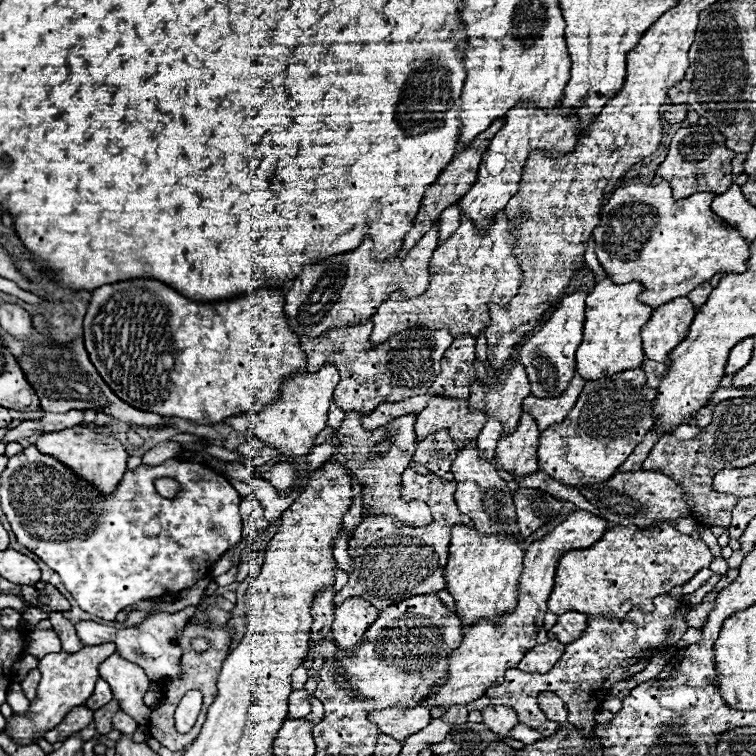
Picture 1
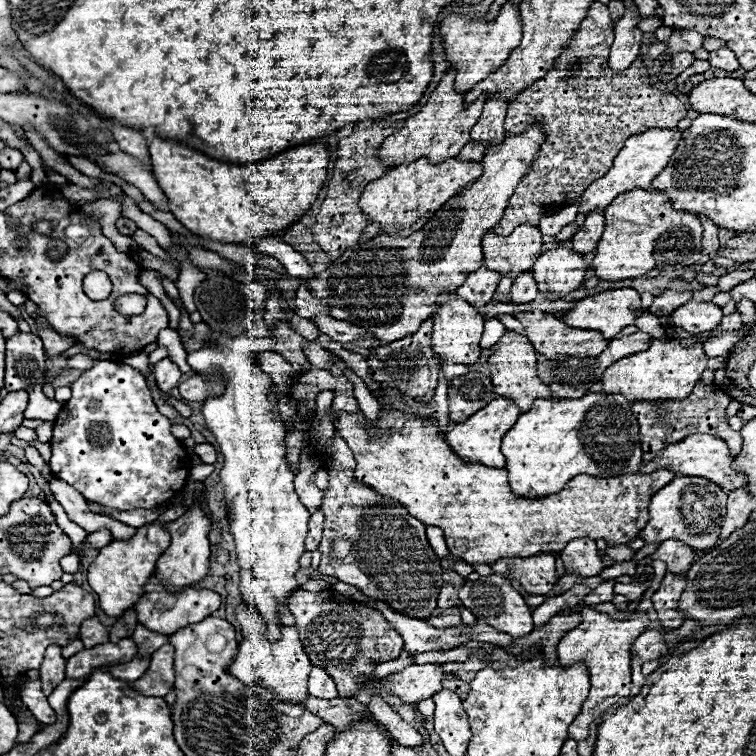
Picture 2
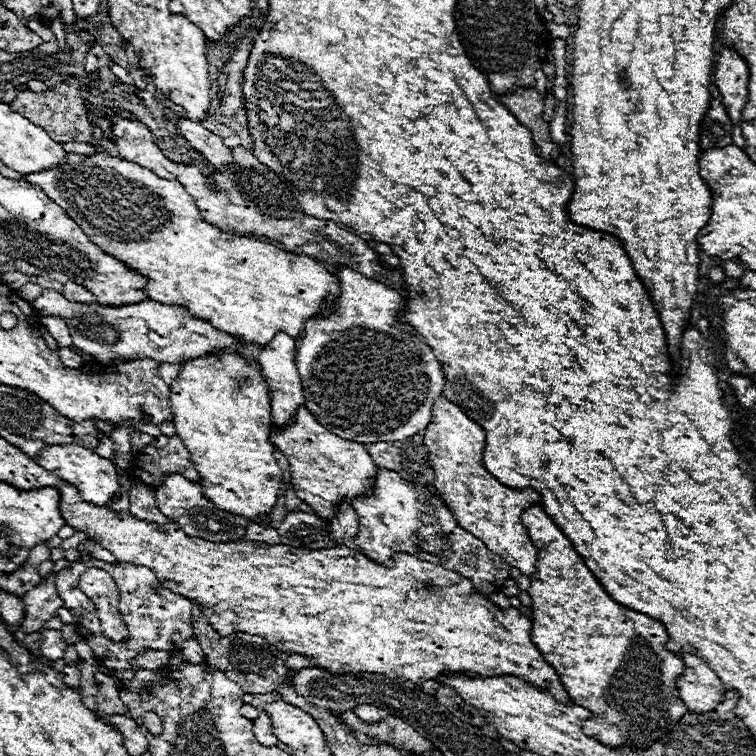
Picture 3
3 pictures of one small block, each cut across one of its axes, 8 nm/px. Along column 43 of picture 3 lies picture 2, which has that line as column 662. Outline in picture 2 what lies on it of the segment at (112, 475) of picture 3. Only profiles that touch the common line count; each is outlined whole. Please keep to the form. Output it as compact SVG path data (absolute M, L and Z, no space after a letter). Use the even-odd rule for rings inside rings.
M692 434L676 444L668 444L652 462L640 466L640 472L646 474L656 468L670 468L678 476L702 476L702 478L708 478L708 480L720 484L724 490L736 490L736 488L746 486L748 478L742 472L736 472L732 468L732 462L734 462L734 458L724 440L720 440L712 434Z

